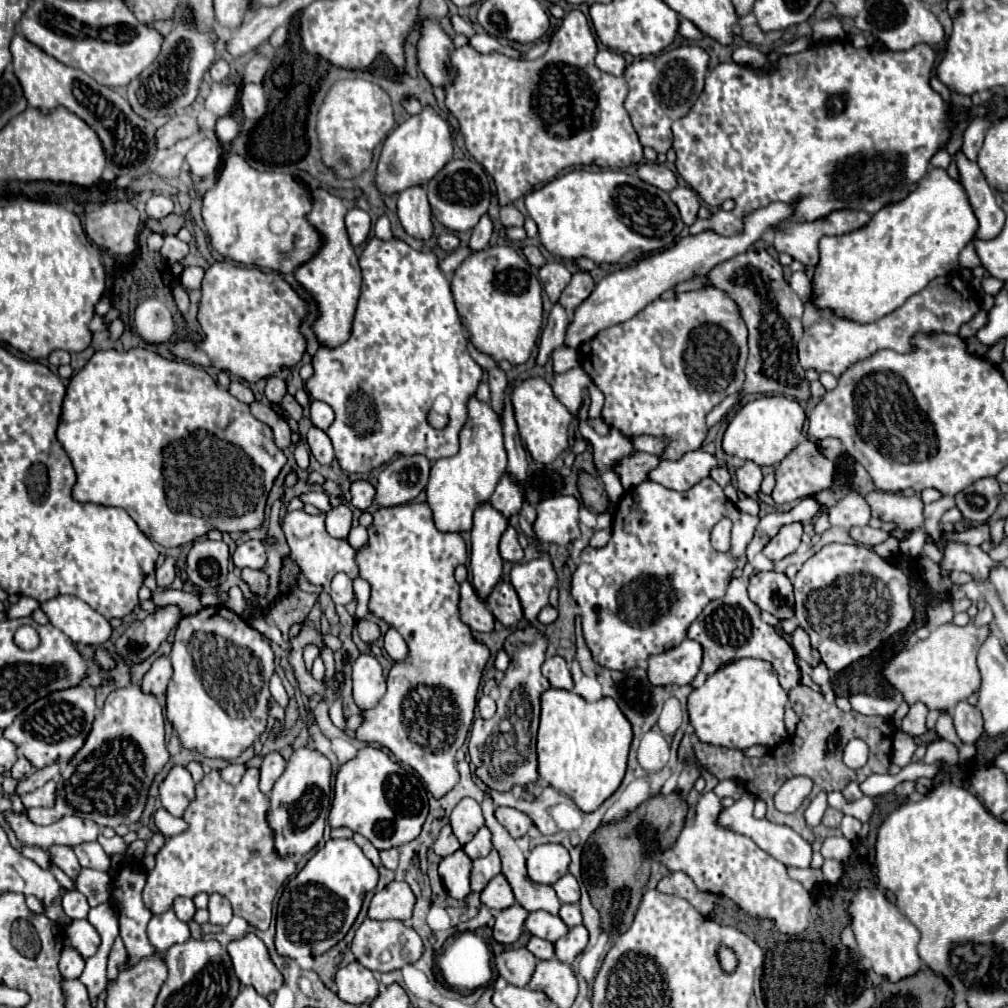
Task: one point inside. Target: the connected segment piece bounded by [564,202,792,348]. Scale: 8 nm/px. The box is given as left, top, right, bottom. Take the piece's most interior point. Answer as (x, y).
(620, 295)

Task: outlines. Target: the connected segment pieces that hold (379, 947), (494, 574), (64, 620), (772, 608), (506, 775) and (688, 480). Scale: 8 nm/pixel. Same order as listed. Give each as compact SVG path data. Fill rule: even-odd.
M366 918L362 926L356 930L356 936L352 940L352 954L364 968L372 972L390 972L402 968L404 964L414 964L420 958L420 936L416 934L416 930L404 926L400 920L378 922Z
M490 502L478 504L474 510L474 524L472 524L472 556L470 556L470 570L472 570L472 582L480 596L488 596L490 590L496 586L502 574L502 558L498 554L498 542L504 530L508 528L508 518L498 512Z
M60 596L44 602L40 608L50 618L50 624L62 630L74 644L98 646L112 634L110 622L80 598Z
M758 572L750 576L748 594L752 602L760 606L760 610L774 614L776 618L792 618L794 616L794 592L792 582L782 572Z
M536 628L516 630L506 650L512 658L504 680L498 684L500 696L496 700L498 712L490 720L476 720L470 732L470 758L476 766L476 776L492 790L510 792L514 786L532 786L538 780L536 762L536 732L540 718L540 694L550 688L548 680L540 674L546 654L546 640ZM536 636L536 638L528 638Z
M692 450L680 460L660 460L660 464L648 472L648 480L670 490L688 490L700 478L706 478L714 466L722 466L716 456L704 450Z

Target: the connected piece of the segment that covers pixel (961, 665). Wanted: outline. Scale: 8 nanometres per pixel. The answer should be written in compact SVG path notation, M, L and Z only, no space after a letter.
M972 622L968 626L938 626L930 632L928 638L918 640L892 656L882 670L884 678L894 686L896 692L904 696L908 704L922 702L930 710L950 710L956 706L956 702L966 700L980 688L976 654L988 636L988 630L988 626L976 628Z

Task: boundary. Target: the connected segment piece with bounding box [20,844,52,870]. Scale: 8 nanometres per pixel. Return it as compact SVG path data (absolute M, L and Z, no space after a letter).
M22 846L22 856L32 860L32 862L36 862L40 868L44 868L44 870L48 870L50 866L52 866L52 856L50 856L50 852L48 850L44 850L44 848L38 848L38 846Z

